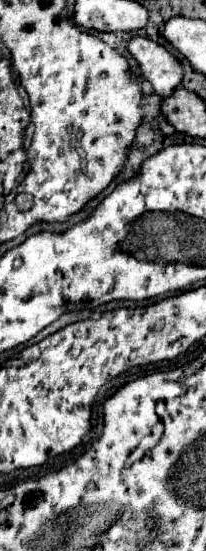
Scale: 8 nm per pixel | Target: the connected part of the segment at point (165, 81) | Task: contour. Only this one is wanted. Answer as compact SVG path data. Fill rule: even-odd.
M131 38L127 40L127 52L135 58L139 74L161 98L169 96L181 84L183 68L161 44L147 38Z

